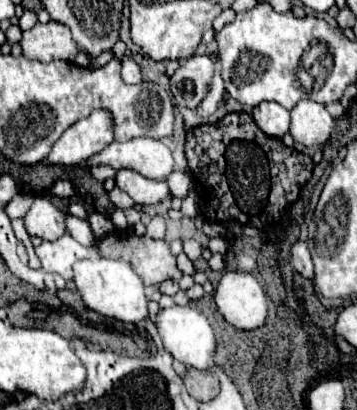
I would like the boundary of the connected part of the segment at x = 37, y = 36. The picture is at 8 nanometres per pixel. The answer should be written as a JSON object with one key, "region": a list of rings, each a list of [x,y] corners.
{"region":[[[49,21],[45,25],[37,23],[33,29],[23,31],[21,47],[27,59],[35,59],[41,63],[51,63],[51,61],[71,63],[77,55],[77,47],[71,39],[71,31],[55,21]]]}

